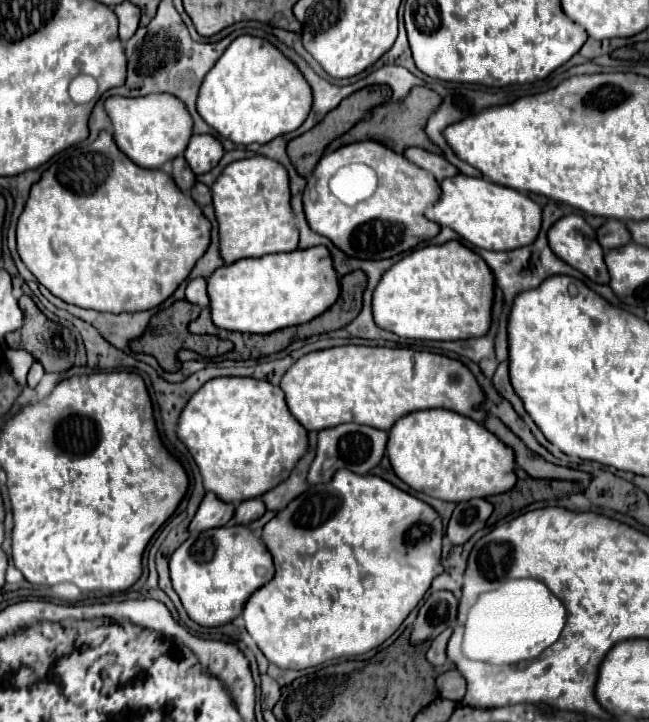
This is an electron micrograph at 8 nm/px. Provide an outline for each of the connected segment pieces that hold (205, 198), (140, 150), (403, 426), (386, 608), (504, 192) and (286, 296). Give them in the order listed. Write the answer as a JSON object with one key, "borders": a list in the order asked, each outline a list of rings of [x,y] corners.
{"borders":[[[[197,183],[197,185],[191,189],[191,197],[195,199],[197,205],[205,207],[205,205],[211,203],[211,189],[209,189],[207,185],[203,185],[203,183]]],[[[153,93],[135,99],[113,95],[105,101],[105,111],[113,123],[117,147],[129,155],[135,165],[145,169],[159,169],[163,163],[179,157],[187,149],[189,137],[193,133],[193,119],[187,107],[183,101],[167,93]]],[[[427,409],[427,411],[415,411],[399,419],[393,429],[389,431],[389,443],[387,443],[387,455],[393,465],[393,471],[401,481],[405,481],[415,491],[421,491],[429,497],[437,497],[443,501],[467,501],[473,497],[489,497],[499,495],[517,483],[515,475],[515,455],[511,447],[503,445],[491,431],[487,431],[477,421],[463,417],[459,413],[447,411],[447,409]]],[[[337,471],[329,483],[313,485],[305,493],[301,493],[297,499],[293,499],[285,509],[281,509],[265,527],[263,527],[263,543],[273,555],[275,563],[275,577],[265,587],[255,591],[251,599],[245,605],[243,619],[247,633],[255,639],[257,647],[263,651],[263,655],[269,659],[269,663],[275,663],[281,669],[307,669],[319,663],[325,663],[329,659],[337,657],[355,657],[361,653],[367,653],[369,649],[379,647],[385,639],[389,639],[399,625],[405,621],[405,617],[417,607],[417,603],[423,599],[427,589],[431,587],[431,581],[443,573],[441,565],[441,539],[443,539],[443,525],[437,511],[419,501],[417,497],[411,497],[409,493],[397,489],[389,481],[375,477],[375,475],[355,475],[353,471]]],[[[455,175],[441,181],[441,191],[441,199],[425,211],[425,217],[441,227],[451,227],[475,247],[487,251],[513,251],[531,245],[539,235],[541,205],[521,191],[467,175]]],[[[319,245],[311,249],[275,253],[257,259],[241,259],[231,265],[223,265],[207,279],[207,291],[211,299],[211,319],[217,327],[241,333],[273,333],[283,327],[307,323],[327,311],[339,297],[339,277],[333,267],[329,249]]]]}

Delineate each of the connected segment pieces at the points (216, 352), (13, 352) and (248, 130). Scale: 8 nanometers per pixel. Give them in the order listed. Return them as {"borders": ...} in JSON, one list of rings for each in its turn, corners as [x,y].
{"borders":[[[[175,301],[167,311],[159,311],[153,315],[147,331],[143,337],[139,337],[139,341],[131,341],[131,349],[137,351],[137,353],[147,353],[147,355],[153,355],[159,365],[165,369],[165,371],[179,371],[181,369],[181,361],[177,359],[177,353],[185,347],[185,349],[191,349],[203,357],[219,357],[227,351],[231,351],[231,343],[229,341],[203,341],[203,337],[199,335],[191,335],[187,331],[187,325],[197,319],[201,313],[199,307],[187,303],[187,301]]],[[[8,349],[5,360],[15,380],[23,387],[27,386],[27,373],[34,362],[34,358],[25,349]]],[[[241,35],[205,75],[197,111],[225,139],[231,139],[235,145],[249,145],[269,143],[277,135],[295,131],[307,119],[311,103],[311,87],[291,59],[267,39]]]]}

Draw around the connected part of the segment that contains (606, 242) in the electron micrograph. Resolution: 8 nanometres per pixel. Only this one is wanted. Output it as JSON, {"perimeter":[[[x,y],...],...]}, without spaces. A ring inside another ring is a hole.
{"perimeter":[[[609,219],[603,227],[599,227],[597,241],[601,243],[601,247],[605,251],[609,251],[609,249],[617,249],[617,247],[623,247],[625,243],[629,243],[631,241],[631,233],[629,233],[629,229],[625,227],[623,221]]]}

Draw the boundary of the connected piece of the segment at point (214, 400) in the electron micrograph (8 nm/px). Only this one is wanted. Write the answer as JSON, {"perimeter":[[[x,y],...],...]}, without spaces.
{"perimeter":[[[219,377],[207,381],[205,387],[201,387],[185,405],[179,417],[177,433],[197,461],[205,489],[213,491],[227,503],[241,503],[247,499],[263,497],[271,487],[283,483],[283,479],[291,475],[295,463],[305,455],[309,447],[305,427],[299,425],[297,419],[287,411],[283,389],[271,385],[269,381],[251,377]]]}

